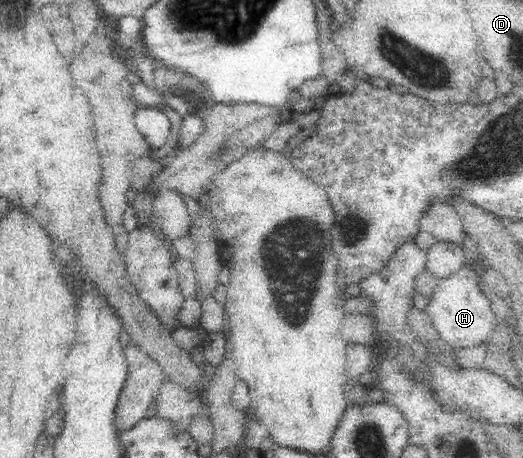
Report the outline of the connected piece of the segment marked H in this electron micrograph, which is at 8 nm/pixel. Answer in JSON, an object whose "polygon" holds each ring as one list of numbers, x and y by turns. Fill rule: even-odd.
{"polygon":[[460,267,453,275,439,278,429,297,424,316,431,322,436,334,454,350,487,344,495,331,496,312,485,298,480,279,468,267]]}

